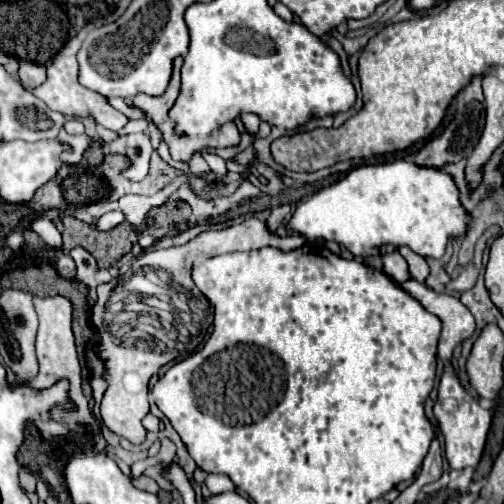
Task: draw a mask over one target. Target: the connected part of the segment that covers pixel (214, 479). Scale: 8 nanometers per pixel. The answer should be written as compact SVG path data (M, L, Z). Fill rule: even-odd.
M208 474L206 478L206 486L212 494L220 494L220 492L226 492L226 490L234 490L234 484L228 476L222 476L222 474Z

